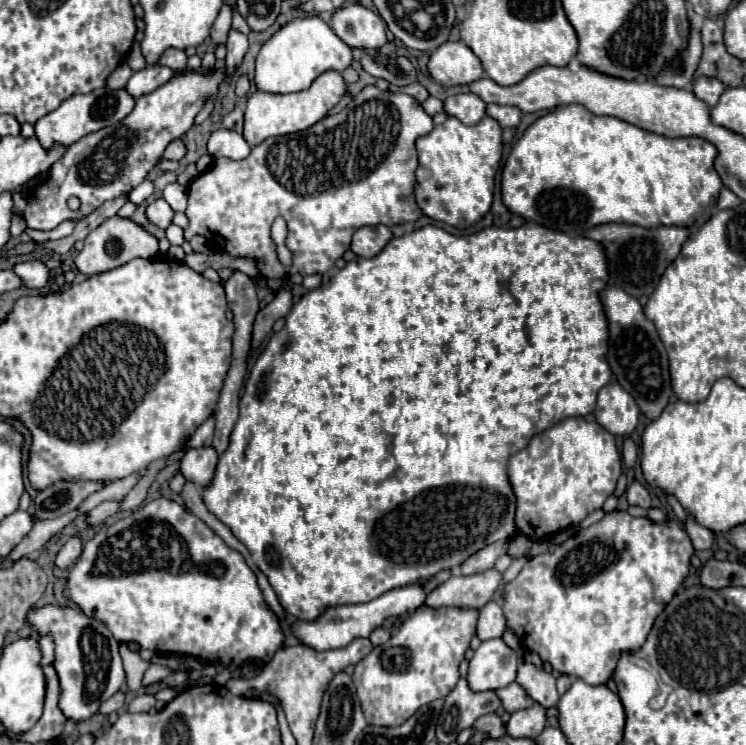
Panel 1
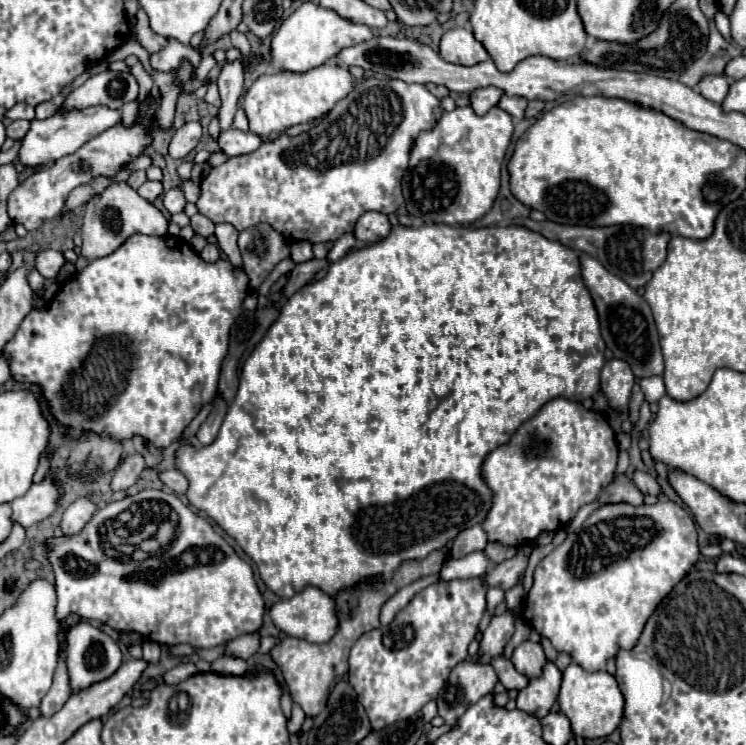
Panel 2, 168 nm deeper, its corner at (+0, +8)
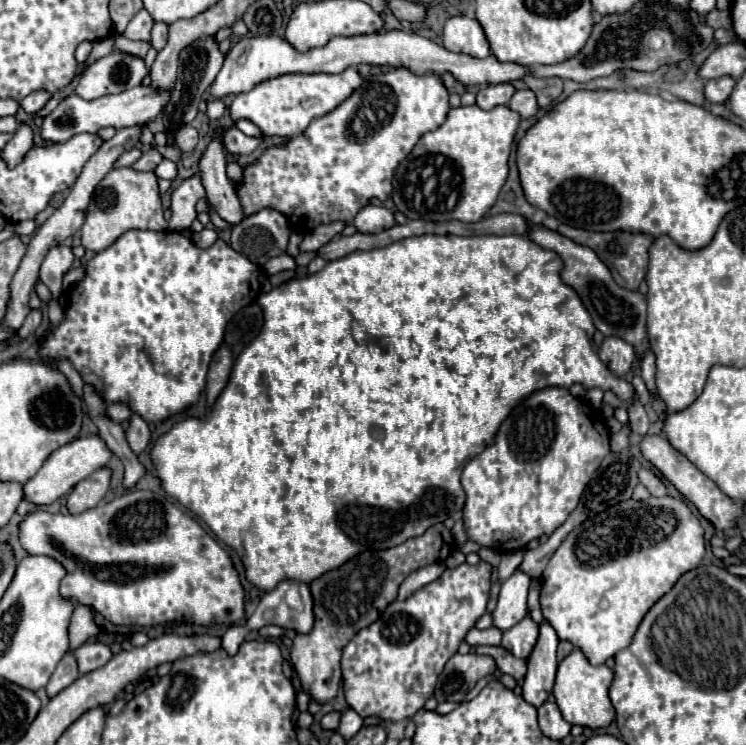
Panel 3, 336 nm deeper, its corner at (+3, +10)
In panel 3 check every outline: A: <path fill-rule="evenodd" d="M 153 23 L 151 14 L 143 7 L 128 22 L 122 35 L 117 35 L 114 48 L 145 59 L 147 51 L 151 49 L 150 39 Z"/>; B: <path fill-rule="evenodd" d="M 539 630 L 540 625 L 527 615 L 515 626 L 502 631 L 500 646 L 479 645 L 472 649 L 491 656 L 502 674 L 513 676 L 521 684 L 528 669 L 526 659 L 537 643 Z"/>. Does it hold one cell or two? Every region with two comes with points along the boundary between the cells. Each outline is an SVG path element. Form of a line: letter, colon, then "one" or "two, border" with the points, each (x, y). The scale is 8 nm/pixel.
A: two, border (122, 35), (129, 39), (145, 39), (149, 41)
B: two, border (500, 646), (517, 657), (525, 659)

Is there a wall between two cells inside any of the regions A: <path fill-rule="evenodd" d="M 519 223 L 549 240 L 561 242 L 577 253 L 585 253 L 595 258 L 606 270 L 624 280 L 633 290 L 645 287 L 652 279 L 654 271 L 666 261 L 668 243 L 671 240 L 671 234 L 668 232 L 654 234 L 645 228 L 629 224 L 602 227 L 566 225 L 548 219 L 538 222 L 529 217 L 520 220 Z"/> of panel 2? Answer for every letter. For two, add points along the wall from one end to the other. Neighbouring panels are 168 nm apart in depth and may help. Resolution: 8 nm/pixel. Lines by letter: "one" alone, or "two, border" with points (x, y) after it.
A: one

